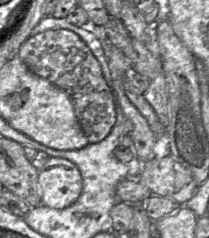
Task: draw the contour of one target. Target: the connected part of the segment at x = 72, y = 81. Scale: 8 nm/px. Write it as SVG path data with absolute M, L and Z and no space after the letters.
M48 29L37 33L20 46L18 56L31 72L48 80L69 96L89 143L100 142L110 133L116 122L112 93L99 61L76 33L67 29Z

